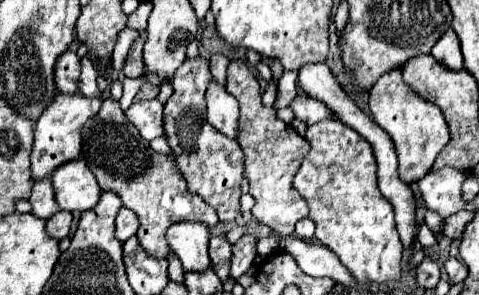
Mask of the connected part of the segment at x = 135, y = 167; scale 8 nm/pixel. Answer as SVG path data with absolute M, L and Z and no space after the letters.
M105 98L97 116L85 124L81 156L95 174L101 190L117 192L123 200L123 206L137 214L141 222L137 230L139 244L155 258L167 258L171 252L165 240L165 232L173 222L199 220L209 224L209 228L219 222L217 212L205 204L203 198L189 194L185 178L181 178L181 172L175 168L175 160L151 150L149 142L141 138L139 130L129 126L129 120L125 118L119 102L113 98Z

